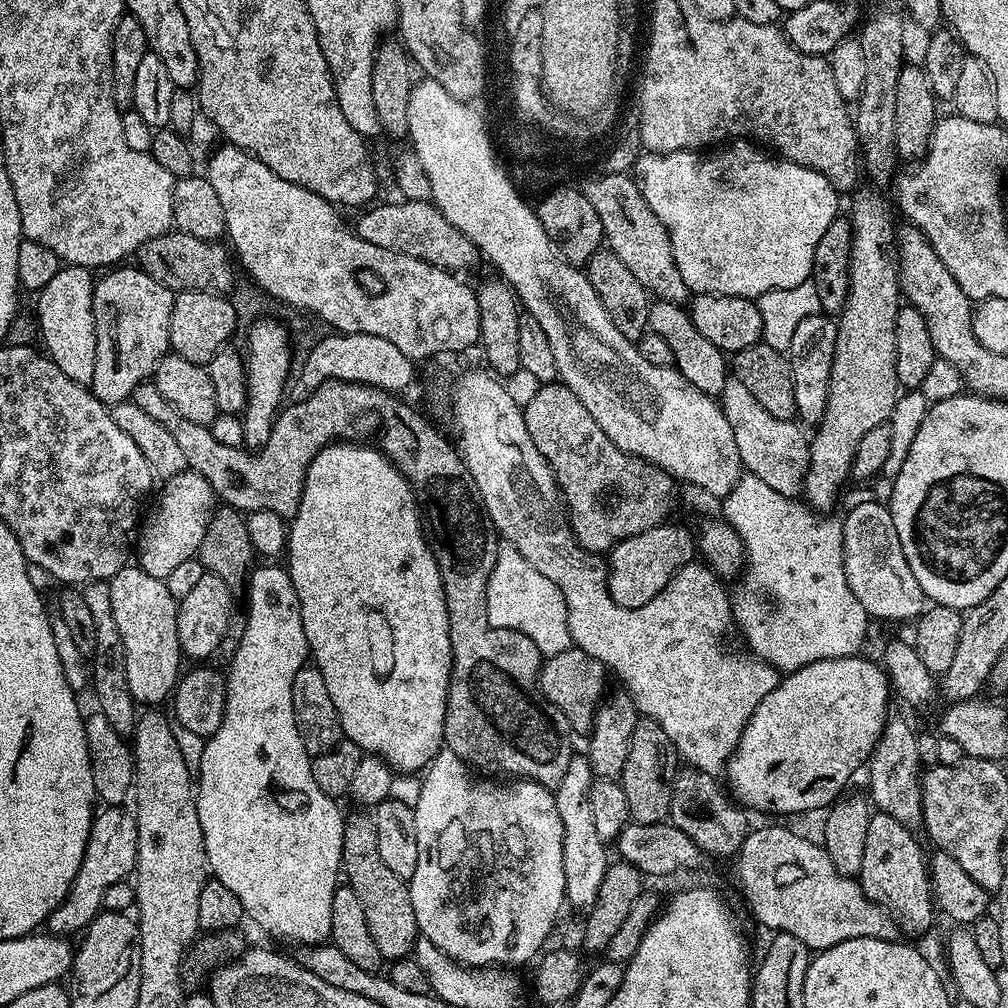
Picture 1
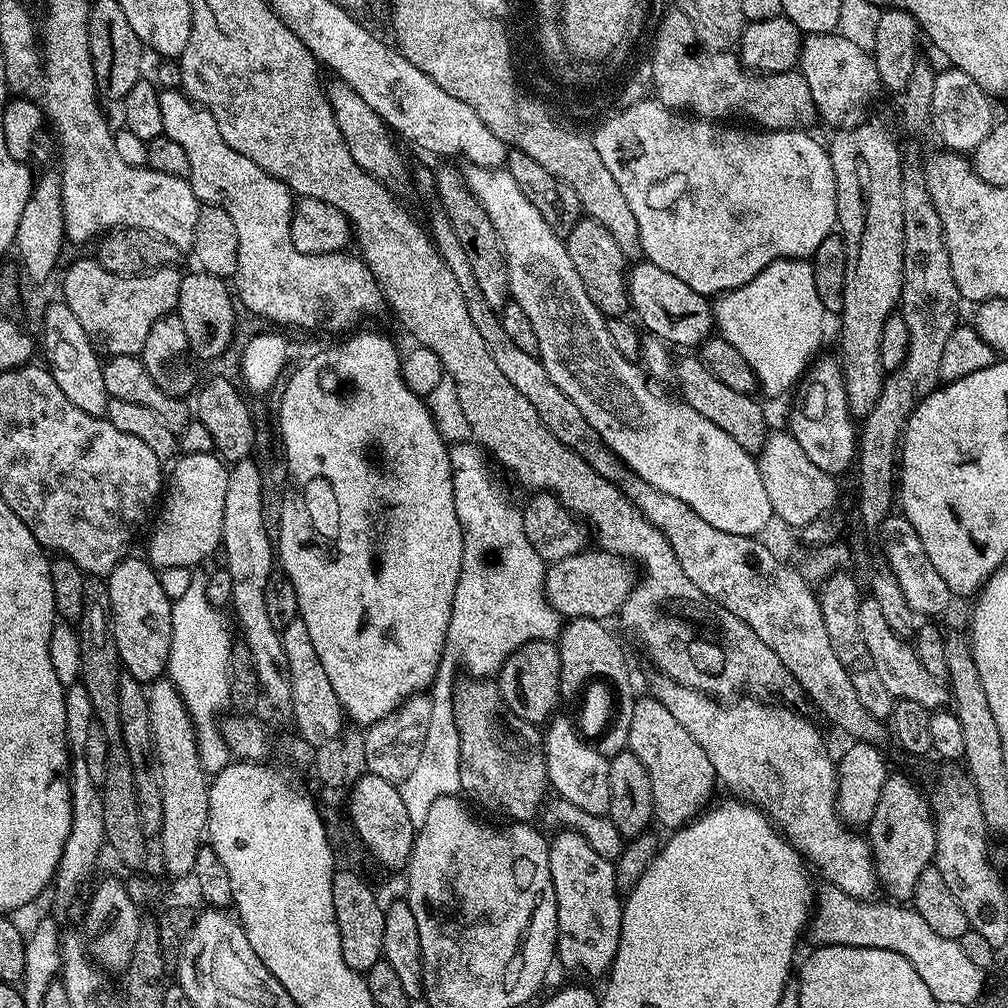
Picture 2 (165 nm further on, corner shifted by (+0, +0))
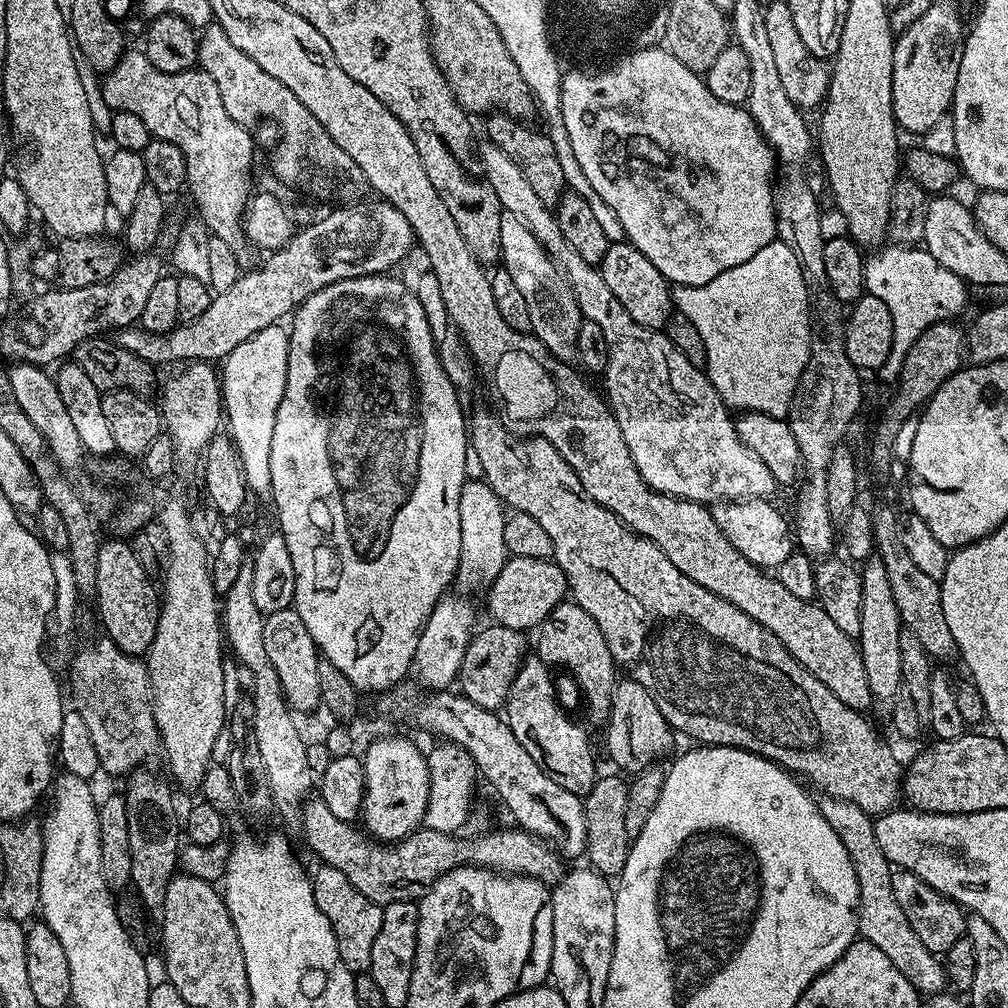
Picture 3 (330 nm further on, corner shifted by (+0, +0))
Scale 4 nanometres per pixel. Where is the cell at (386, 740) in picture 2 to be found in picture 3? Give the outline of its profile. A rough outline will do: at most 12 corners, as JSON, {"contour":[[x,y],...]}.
{"contour":[[460,594],[434,606],[412,659],[424,690],[457,683],[474,635]]}

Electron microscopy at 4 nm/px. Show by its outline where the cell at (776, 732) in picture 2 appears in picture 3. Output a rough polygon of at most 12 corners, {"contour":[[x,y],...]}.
{"contour":[[825,795],[820,813],[860,883],[859,935],[921,994],[946,988],[894,898],[873,817]]}

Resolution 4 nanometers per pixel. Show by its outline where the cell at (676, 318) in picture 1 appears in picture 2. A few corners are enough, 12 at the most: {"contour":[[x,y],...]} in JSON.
{"contour":[[684,354],[674,378],[683,403],[759,453],[770,431],[764,408]]}

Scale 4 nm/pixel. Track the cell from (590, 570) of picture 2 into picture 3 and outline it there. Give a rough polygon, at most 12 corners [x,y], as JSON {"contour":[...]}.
{"contour":[[509,557],[487,589],[492,620],[528,632],[563,603],[551,559]]}

